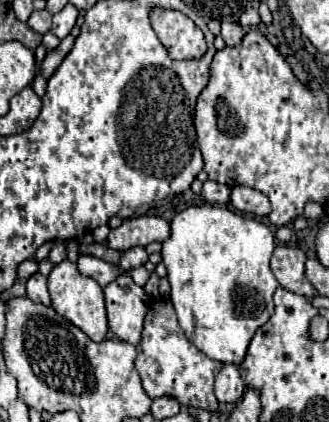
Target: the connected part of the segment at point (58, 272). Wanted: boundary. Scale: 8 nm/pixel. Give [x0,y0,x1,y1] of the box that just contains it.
[47,261,107,341]

